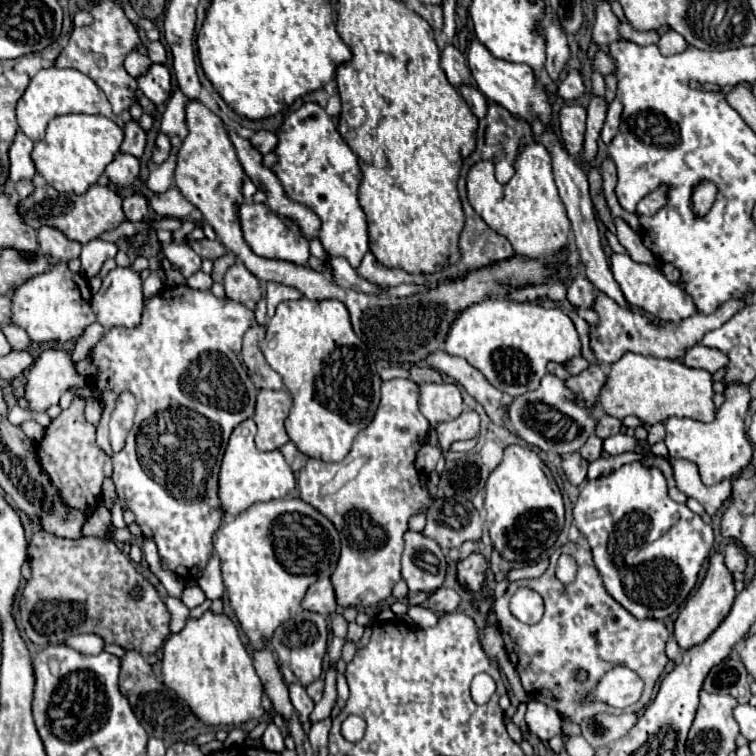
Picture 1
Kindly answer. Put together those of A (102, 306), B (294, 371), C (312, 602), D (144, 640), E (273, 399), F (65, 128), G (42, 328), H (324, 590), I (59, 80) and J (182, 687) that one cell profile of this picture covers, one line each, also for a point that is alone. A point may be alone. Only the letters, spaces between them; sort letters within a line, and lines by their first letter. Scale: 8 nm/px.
A
B
C H
D
E
F
G
I
J

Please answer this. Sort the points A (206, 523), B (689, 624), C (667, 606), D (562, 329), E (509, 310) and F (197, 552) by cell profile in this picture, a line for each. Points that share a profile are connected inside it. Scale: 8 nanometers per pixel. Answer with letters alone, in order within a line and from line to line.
A F
B
C
D E

